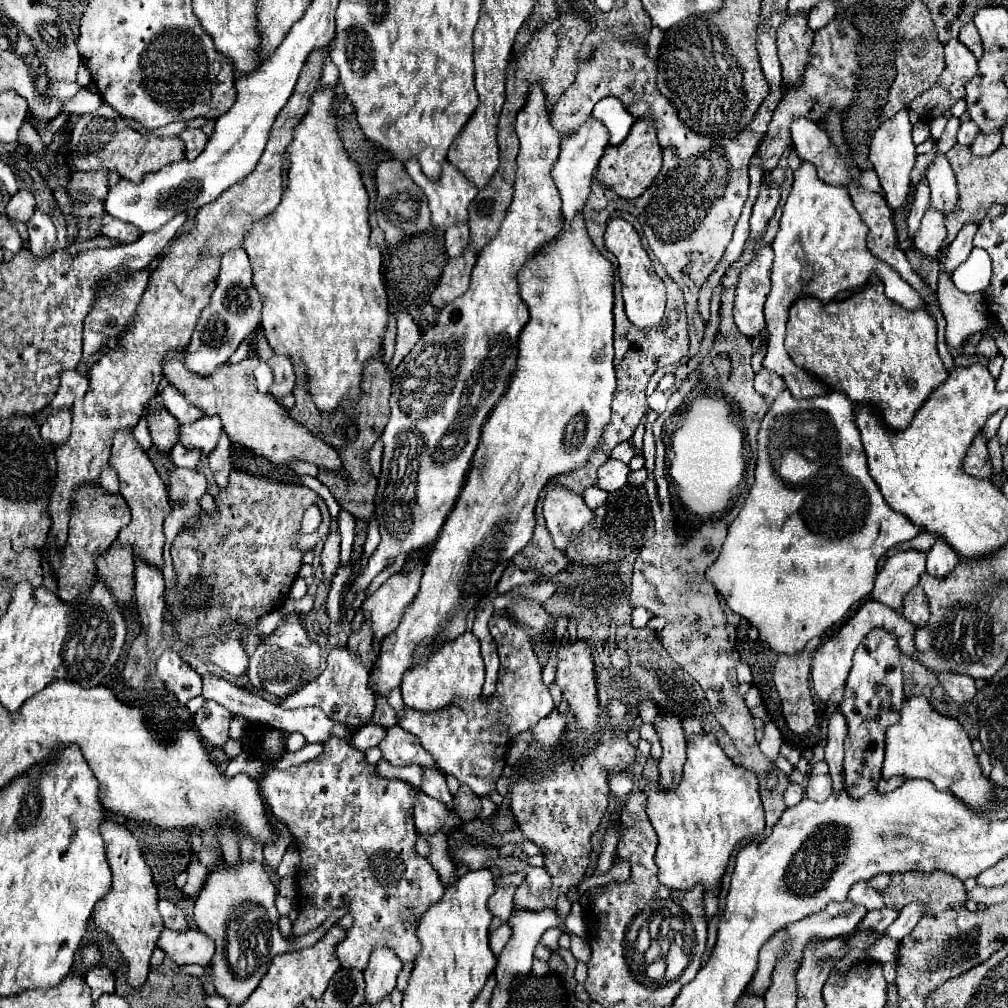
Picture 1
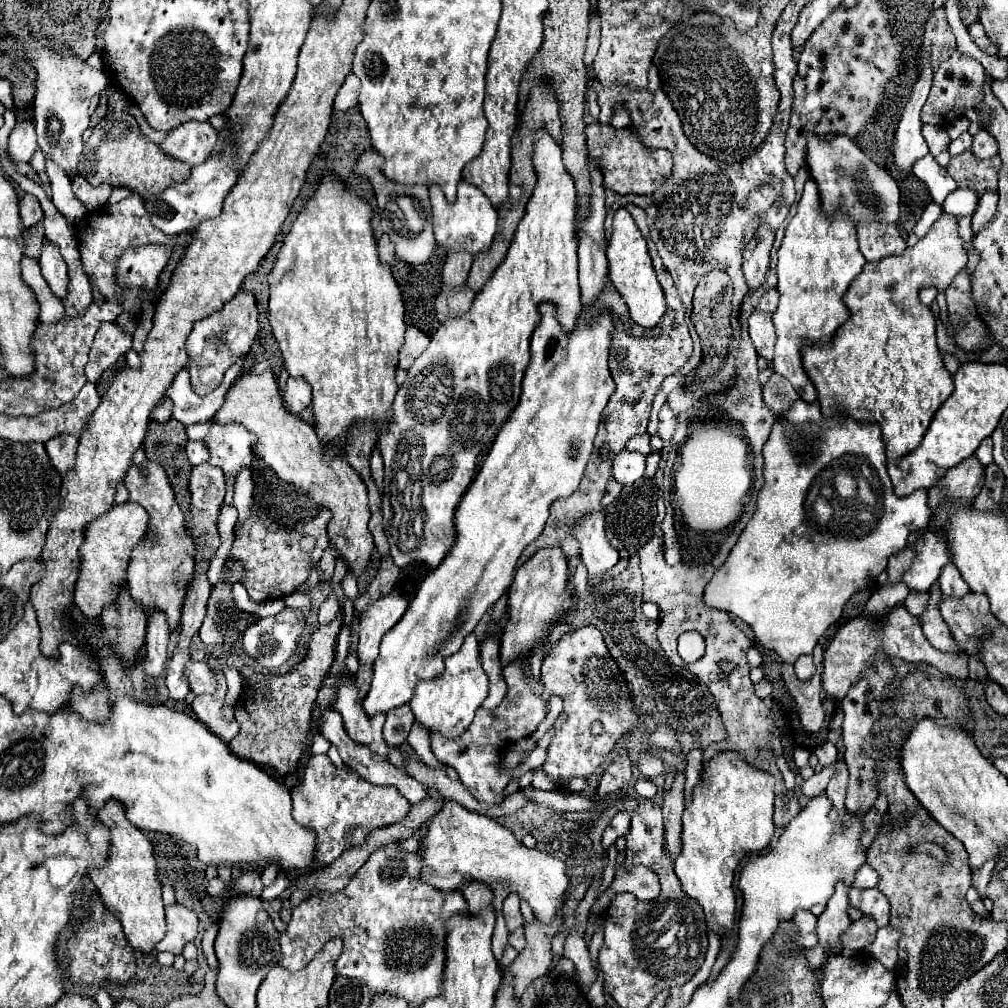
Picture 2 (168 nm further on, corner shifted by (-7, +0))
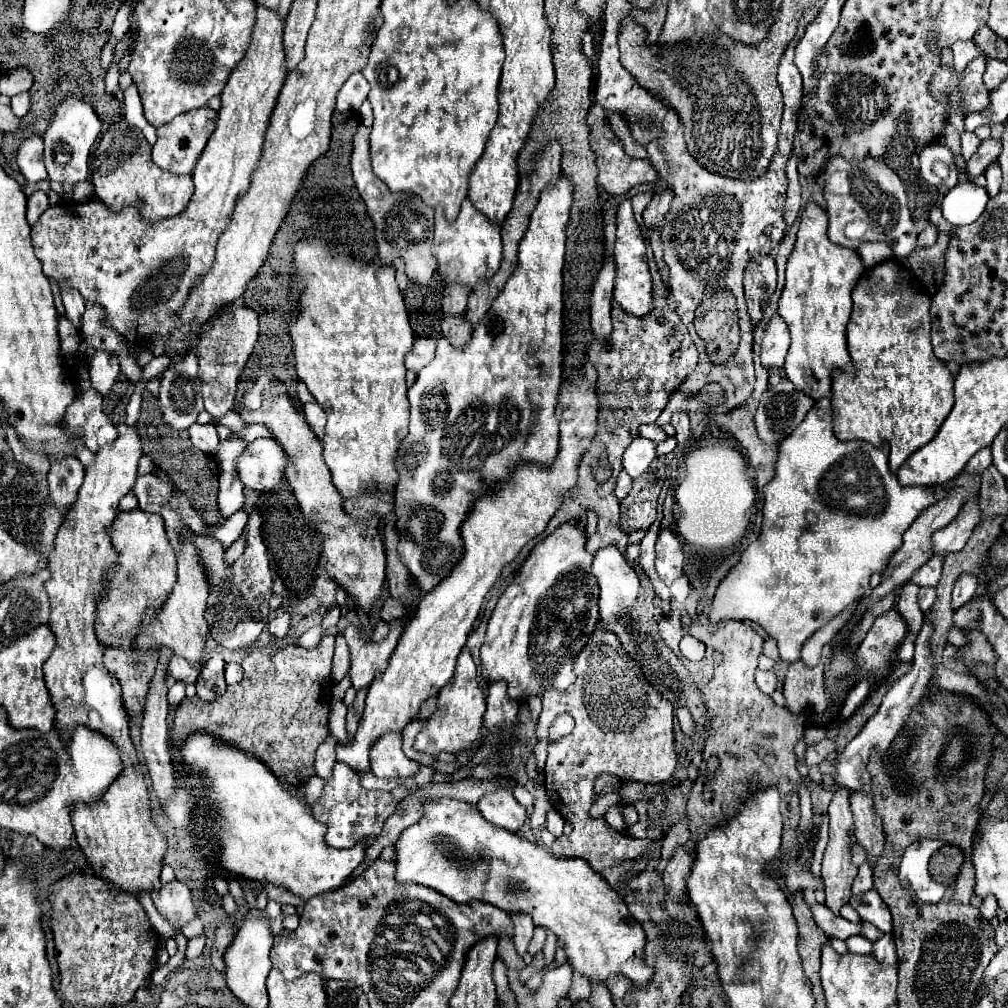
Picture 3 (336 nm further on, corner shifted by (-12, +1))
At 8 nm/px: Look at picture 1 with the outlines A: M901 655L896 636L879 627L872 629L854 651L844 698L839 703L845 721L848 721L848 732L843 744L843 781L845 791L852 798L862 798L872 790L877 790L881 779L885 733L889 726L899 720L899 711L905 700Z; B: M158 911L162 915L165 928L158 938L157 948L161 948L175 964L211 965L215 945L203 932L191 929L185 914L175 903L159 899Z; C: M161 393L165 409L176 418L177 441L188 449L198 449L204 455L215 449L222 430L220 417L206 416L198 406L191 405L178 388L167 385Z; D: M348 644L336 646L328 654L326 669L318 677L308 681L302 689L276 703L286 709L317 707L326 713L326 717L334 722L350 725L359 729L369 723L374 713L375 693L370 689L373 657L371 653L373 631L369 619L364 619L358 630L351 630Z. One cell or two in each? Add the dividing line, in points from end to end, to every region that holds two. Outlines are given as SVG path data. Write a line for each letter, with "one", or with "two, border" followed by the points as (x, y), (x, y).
A: one
B: two, border (165, 928), (168, 927), (176, 931), (191, 929)
C: two, border (205, 415), (190, 422), (178, 424)
D: two, border (347, 644), (359, 657), (370, 669)

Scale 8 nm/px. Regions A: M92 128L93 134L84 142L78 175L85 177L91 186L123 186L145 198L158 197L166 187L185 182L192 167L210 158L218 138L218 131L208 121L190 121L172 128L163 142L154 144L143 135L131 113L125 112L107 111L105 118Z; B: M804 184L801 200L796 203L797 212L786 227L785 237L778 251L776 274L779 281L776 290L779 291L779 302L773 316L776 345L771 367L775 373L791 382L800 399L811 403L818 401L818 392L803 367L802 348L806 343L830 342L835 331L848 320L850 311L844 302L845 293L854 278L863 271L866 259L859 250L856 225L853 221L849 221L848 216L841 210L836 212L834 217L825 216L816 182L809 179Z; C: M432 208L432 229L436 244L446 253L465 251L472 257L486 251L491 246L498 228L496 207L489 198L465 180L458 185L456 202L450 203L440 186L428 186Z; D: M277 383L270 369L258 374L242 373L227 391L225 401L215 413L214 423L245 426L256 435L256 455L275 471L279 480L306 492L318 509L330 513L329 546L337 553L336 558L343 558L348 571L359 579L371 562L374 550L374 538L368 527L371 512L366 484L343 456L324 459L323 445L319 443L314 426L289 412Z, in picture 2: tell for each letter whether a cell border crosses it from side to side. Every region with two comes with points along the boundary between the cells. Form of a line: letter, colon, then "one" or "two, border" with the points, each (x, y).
A: two, border (157, 145), (168, 155), (179, 159), (191, 167)
B: one
C: one
D: one

